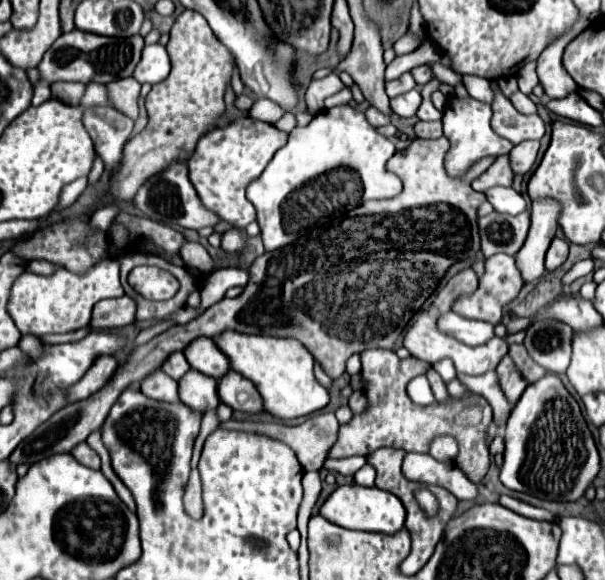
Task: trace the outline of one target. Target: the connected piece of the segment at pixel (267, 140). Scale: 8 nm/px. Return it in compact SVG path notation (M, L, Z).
M237 119L203 135L197 143L193 157L187 161L189 179L203 207L213 211L233 229L245 233L245 227L257 219L253 203L245 197L245 189L265 171L267 163L273 159L275 151L285 145L285 141L287 133L255 119Z

